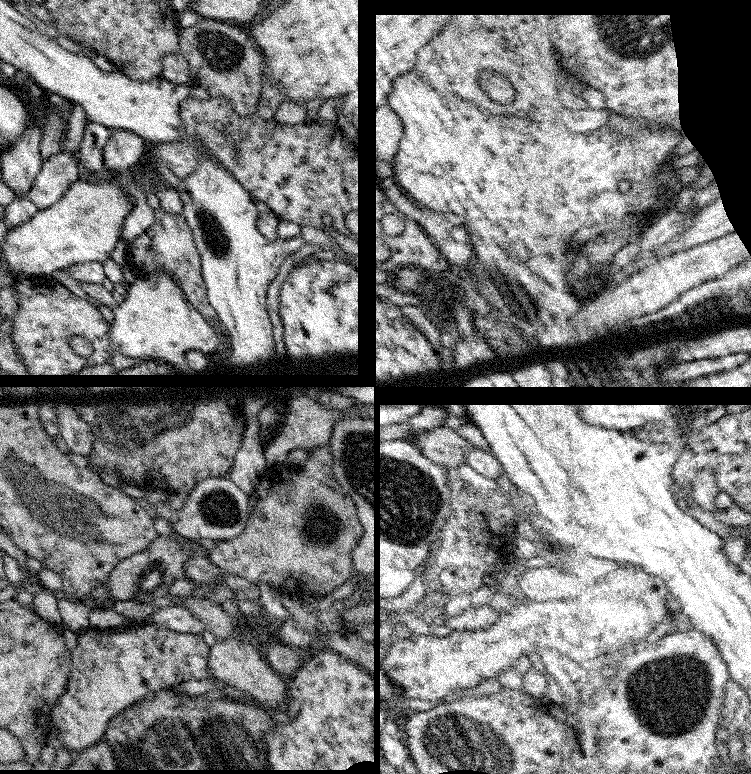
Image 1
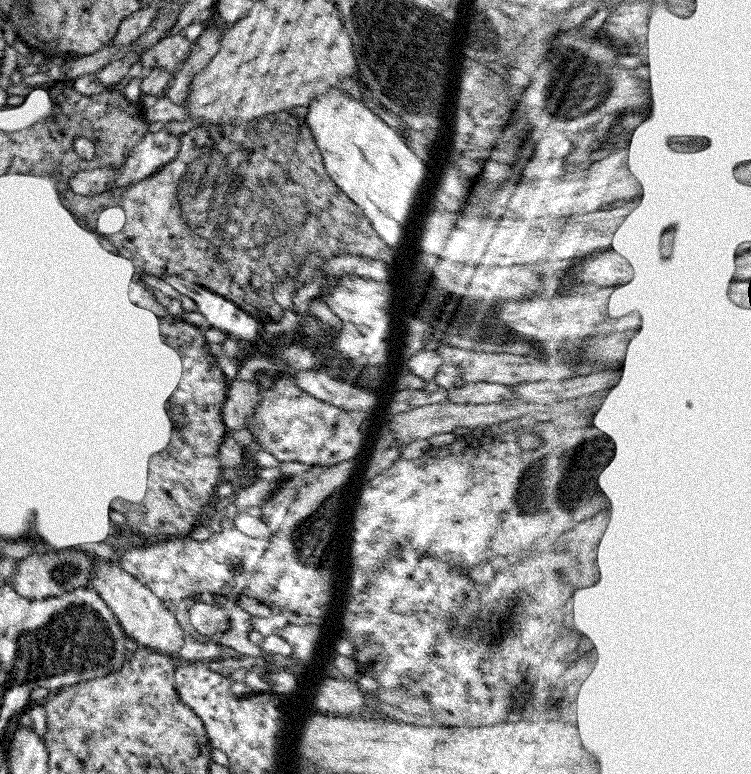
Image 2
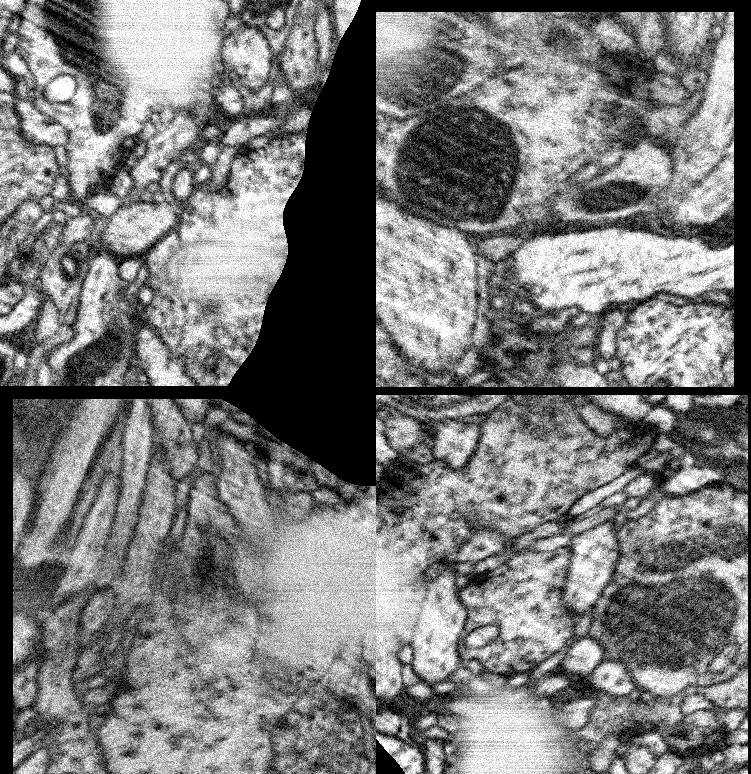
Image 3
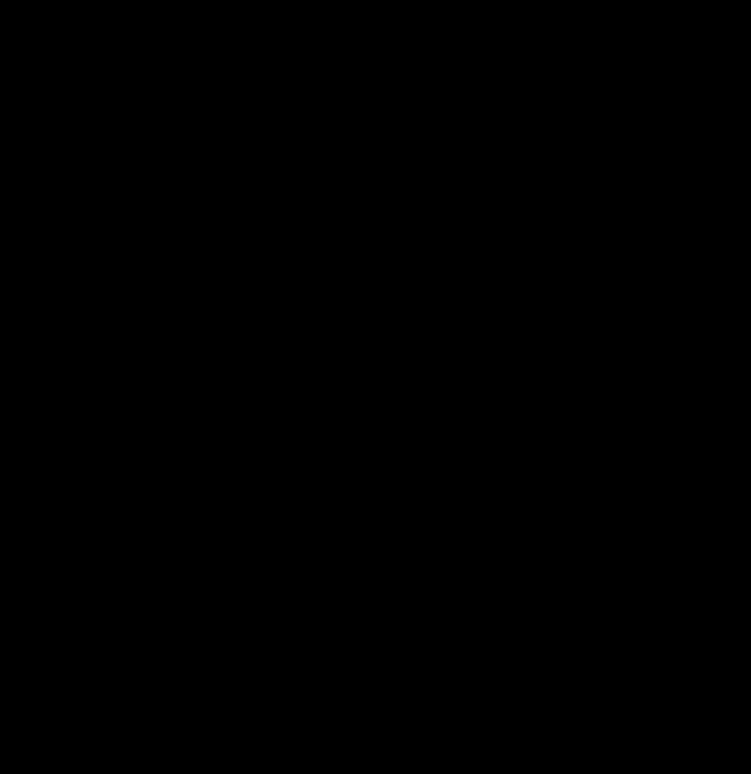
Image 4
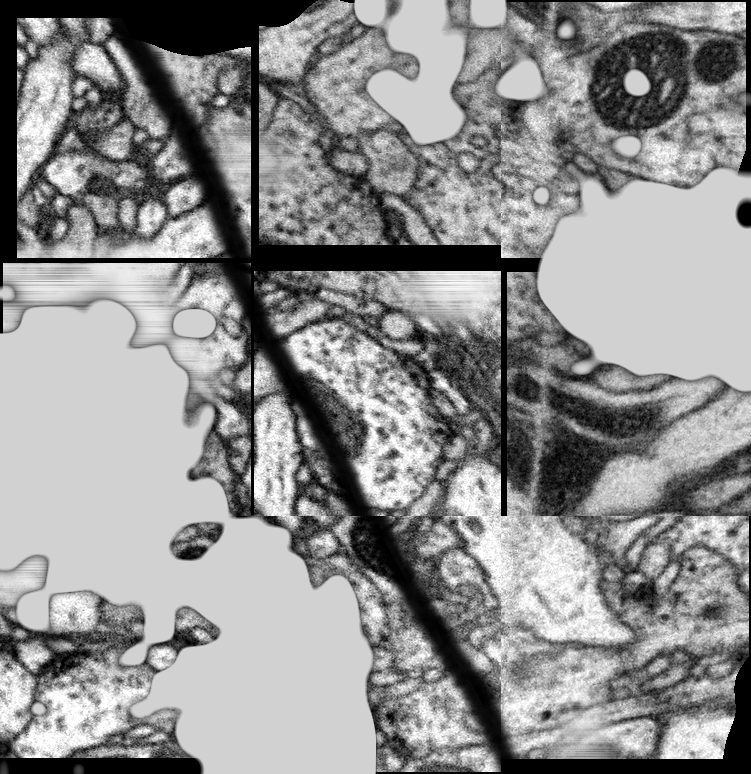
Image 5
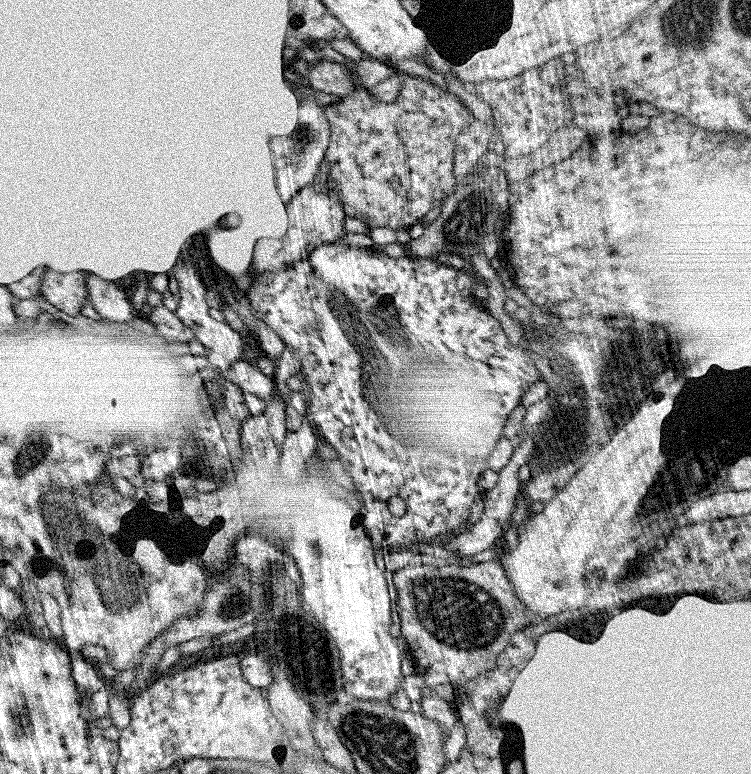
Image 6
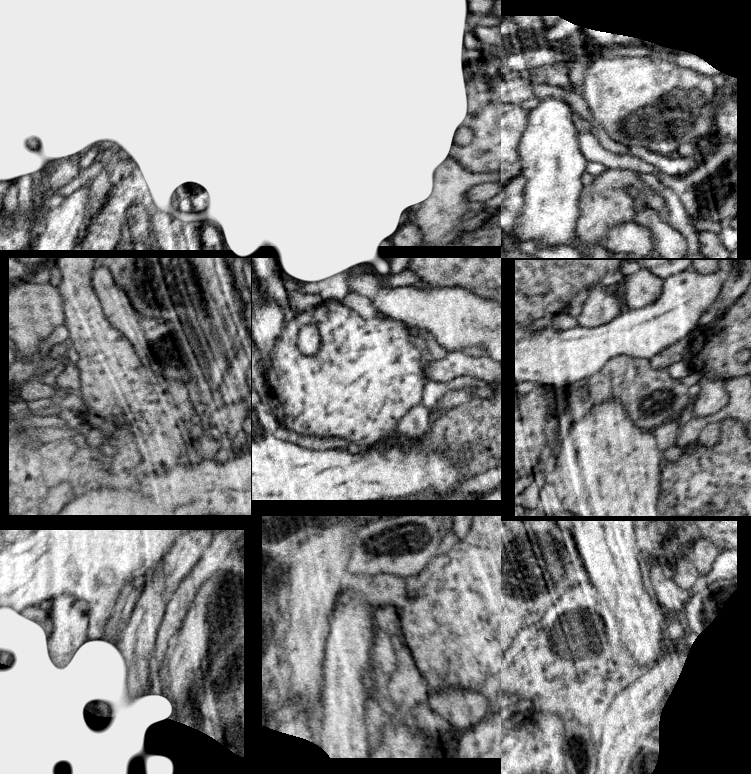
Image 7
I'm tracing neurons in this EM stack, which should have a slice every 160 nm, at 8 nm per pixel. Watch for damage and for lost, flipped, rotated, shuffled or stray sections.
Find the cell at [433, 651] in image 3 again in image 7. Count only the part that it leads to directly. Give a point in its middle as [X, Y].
[552, 165]

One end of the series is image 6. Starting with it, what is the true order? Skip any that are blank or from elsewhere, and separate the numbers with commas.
6, 5, 1, 7, 3, 2

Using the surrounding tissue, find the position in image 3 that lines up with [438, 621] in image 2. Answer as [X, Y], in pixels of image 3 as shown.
[302, 761]

